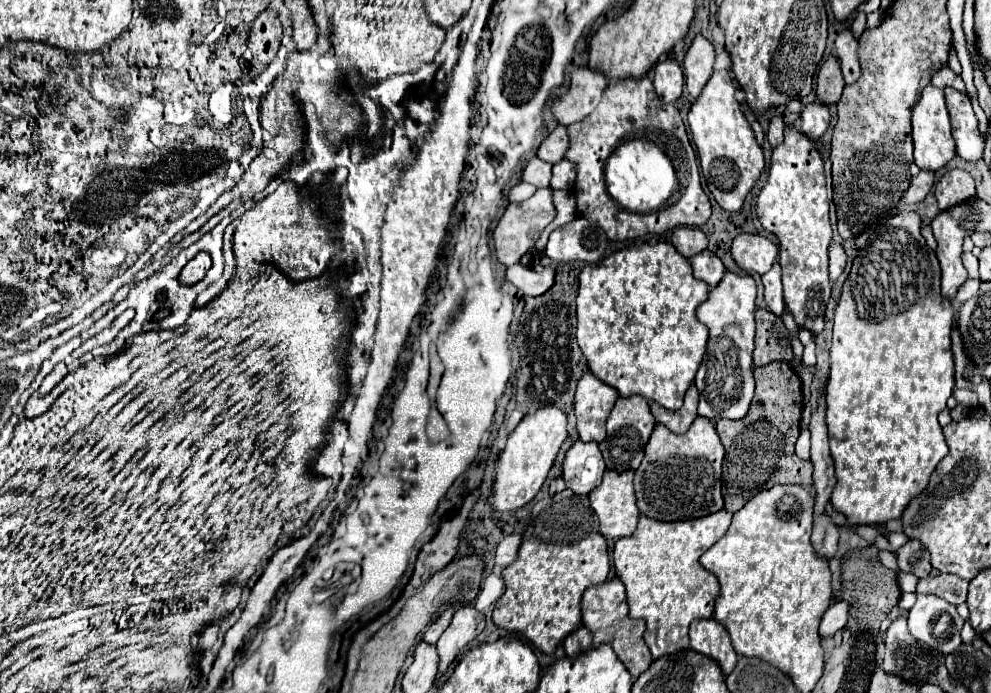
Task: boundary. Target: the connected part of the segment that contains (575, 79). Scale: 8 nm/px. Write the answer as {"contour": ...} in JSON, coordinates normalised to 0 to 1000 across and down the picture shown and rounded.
{"contour":[[[584,95],[576,104],[576,127],[566,141],[566,147],[560,147],[558,165],[564,173],[564,179],[578,179],[588,173],[606,144],[608,130],[613,127],[615,115],[608,104],[596,101],[594,95]]]}

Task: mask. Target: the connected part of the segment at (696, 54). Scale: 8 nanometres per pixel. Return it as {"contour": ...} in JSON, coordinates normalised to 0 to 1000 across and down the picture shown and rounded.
{"contour":[[[703,49],[699,63],[695,66],[695,72],[691,78],[691,87],[689,87],[691,124],[693,124],[697,147],[707,136],[713,115],[717,113],[719,89],[721,89],[719,63],[713,55],[709,55],[707,49]]]}

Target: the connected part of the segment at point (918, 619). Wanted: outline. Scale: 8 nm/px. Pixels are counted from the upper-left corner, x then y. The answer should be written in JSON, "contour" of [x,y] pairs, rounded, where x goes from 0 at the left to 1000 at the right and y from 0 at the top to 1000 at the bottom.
{"contour":[[[929,857],[917,880],[917,912],[952,944],[960,944],[970,929],[970,906],[972,892],[952,863]]]}

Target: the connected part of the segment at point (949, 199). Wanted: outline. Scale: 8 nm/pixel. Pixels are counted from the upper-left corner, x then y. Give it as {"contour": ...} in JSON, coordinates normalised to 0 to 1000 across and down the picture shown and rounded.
{"contour":[[[960,245],[948,260],[943,286],[948,291],[948,303],[958,303],[984,286],[984,263],[974,245]]]}

